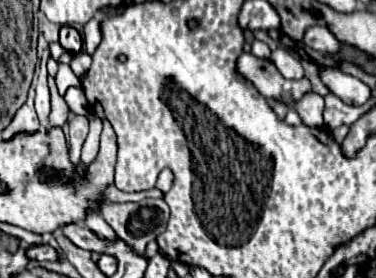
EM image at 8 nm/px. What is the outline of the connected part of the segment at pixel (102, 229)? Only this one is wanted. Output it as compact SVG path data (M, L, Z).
M89 209L85 214L85 220L83 220L83 226L87 226L93 234L97 234L101 240L109 240L109 242L115 242L117 236L113 232L109 232L109 226L107 222L103 220L103 217L96 210Z

